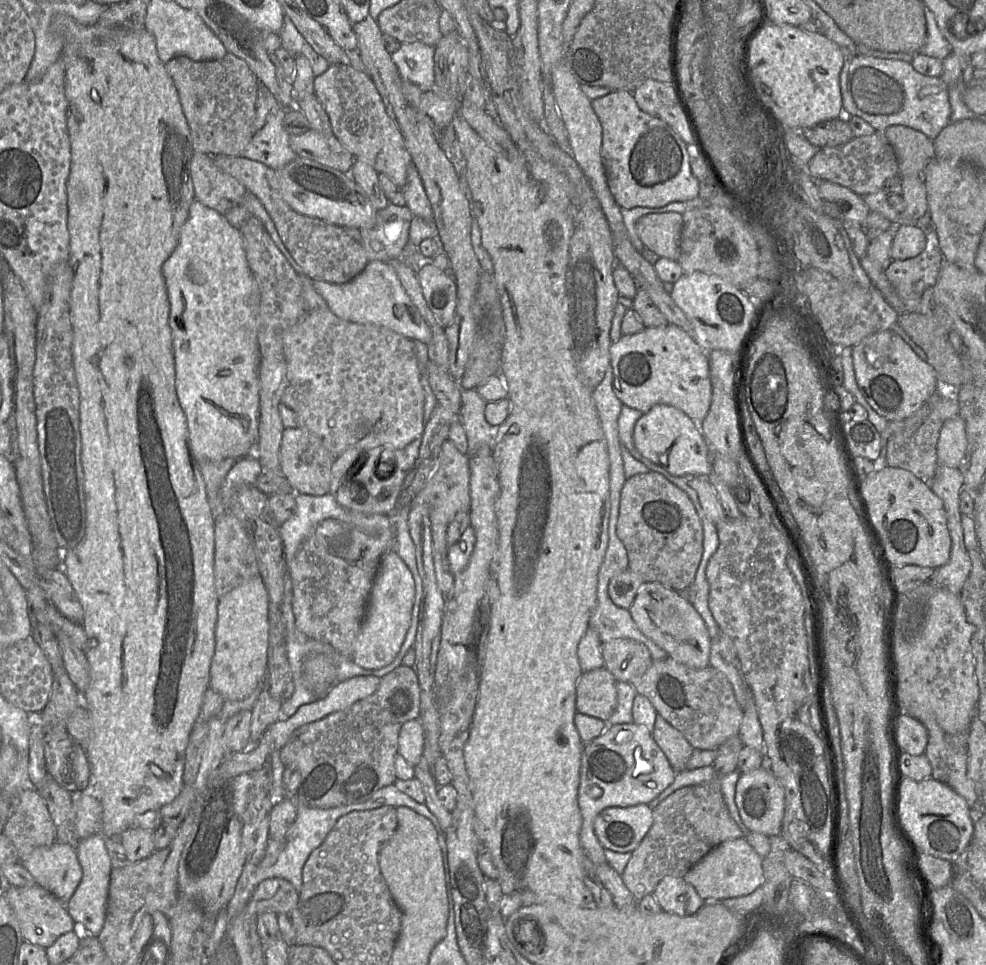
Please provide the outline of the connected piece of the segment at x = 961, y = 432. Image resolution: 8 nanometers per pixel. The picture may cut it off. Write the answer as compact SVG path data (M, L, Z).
M959 415L947 419L937 443L937 464L959 468L966 457L968 440L965 421Z

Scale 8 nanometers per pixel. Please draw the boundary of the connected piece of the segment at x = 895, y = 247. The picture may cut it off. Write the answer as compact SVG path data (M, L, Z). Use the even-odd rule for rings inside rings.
M915 225L895 226L890 256L892 260L906 260L922 253L926 246L926 237Z

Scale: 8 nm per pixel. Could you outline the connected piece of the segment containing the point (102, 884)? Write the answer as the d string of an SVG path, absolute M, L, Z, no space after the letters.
M101 834L80 839L76 852L82 867L83 877L74 895L65 905L73 920L84 932L97 936L101 932L105 922L112 870L111 860Z

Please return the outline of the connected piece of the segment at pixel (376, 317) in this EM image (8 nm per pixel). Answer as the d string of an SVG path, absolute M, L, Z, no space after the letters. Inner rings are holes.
M386 261L368 262L363 271L346 283L335 284L312 279L312 284L329 309L343 320L380 326L424 344L428 344L432 338L428 323L405 292L394 269Z

